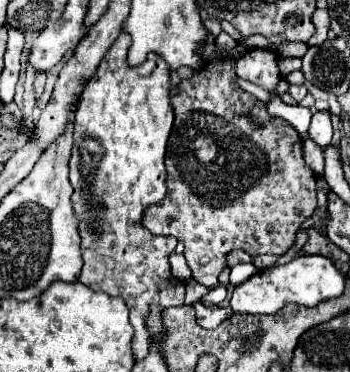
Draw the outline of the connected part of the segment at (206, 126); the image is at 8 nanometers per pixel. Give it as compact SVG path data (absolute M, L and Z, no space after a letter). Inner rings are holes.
M239 43L235 49L223 53L219 59L213 59L211 63L207 63L207 67L203 71L199 71L197 75L193 75L191 79L183 79L179 85L179 93L173 95L171 103L175 109L175 125L169 137L169 145L167 145L167 157L165 157L165 167L167 167L167 195L163 197L163 201L147 207L147 211L143 213L143 225L155 233L155 235L169 235L175 237L177 241L181 241L185 245L185 259L189 263L191 275L197 283L205 285L205 287L213 287L217 285L217 277L219 273L225 269L225 255L233 249L243 249L249 255L261 255L261 253L275 253L275 255L283 255L295 241L295 235L301 227L301 223L313 215L315 207L317 207L317 199L315 199L315 189L317 189L317 181L315 181L315 171L311 167L305 165L303 161L303 141L299 139L299 133L295 133L295 129L279 119L267 113L265 105L255 99L253 95L245 93L239 89L237 85L237 75L235 75L235 61L247 51L247 47L243 43Z

